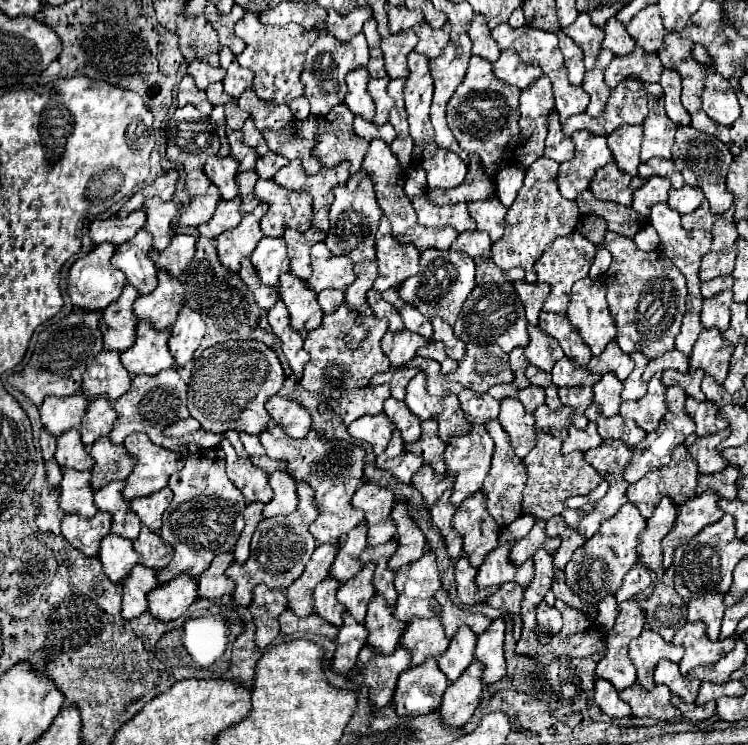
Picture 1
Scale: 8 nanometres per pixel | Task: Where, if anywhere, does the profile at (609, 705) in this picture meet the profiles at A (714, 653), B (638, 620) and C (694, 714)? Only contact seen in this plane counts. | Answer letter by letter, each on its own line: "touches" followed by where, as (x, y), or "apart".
A: apart
B: touches (608, 681)
C: apart

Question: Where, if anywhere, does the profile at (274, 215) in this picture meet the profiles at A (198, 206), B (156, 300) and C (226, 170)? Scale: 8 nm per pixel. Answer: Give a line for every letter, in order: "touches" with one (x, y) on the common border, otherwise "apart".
A: apart
B: apart
C: apart

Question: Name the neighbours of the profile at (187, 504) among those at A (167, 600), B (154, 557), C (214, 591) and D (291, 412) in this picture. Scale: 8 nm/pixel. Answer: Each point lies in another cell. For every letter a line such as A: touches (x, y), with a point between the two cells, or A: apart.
A: touches (176, 577)
B: touches (170, 547)
C: touches (211, 561)
D: apart

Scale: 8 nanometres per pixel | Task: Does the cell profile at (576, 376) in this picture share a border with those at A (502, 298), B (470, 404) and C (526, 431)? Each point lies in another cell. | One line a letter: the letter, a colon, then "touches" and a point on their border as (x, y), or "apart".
A: apart
B: apart
C: apart

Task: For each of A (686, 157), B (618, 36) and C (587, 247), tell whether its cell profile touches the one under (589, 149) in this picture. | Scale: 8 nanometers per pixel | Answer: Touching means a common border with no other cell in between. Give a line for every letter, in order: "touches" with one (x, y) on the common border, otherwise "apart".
A: apart
B: apart
C: apart

